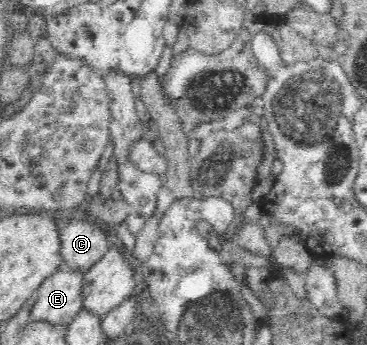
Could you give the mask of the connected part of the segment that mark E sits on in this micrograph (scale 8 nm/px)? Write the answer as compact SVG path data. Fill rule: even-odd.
M62 268L51 274L34 292L28 324L46 322L67 325L82 309L82 273Z

